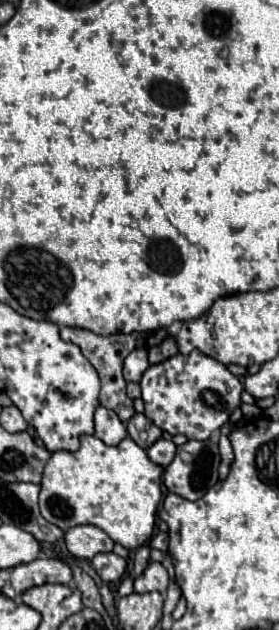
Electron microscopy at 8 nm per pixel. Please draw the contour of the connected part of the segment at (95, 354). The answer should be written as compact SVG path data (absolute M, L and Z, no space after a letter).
M61 326L59 334L65 342L73 342L81 348L83 356L93 364L93 368L97 370L99 378L101 378L101 404L109 410L113 410L121 422L127 422L135 410L133 410L133 402L131 398L125 394L125 380L121 374L121 366L125 356L137 348L137 334L115 334L115 336L99 336L95 332L89 330L79 330L79 328L69 328L69 326Z

